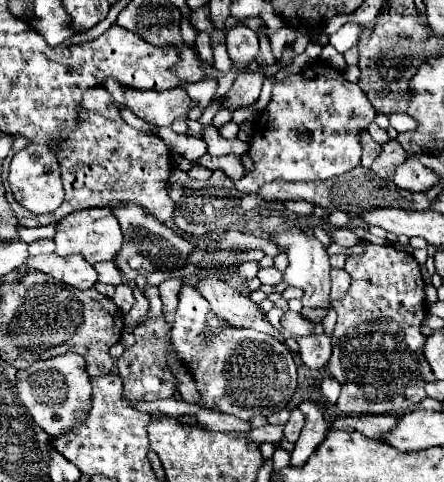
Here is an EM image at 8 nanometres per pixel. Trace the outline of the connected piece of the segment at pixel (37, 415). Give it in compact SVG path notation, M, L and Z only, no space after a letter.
M65 353L61 357L35 361L29 369L17 371L17 389L19 389L19 399L33 415L35 423L51 437L59 437L67 433L73 425L83 423L87 419L87 413L91 411L93 387L87 377L87 367L83 357L75 353Z

